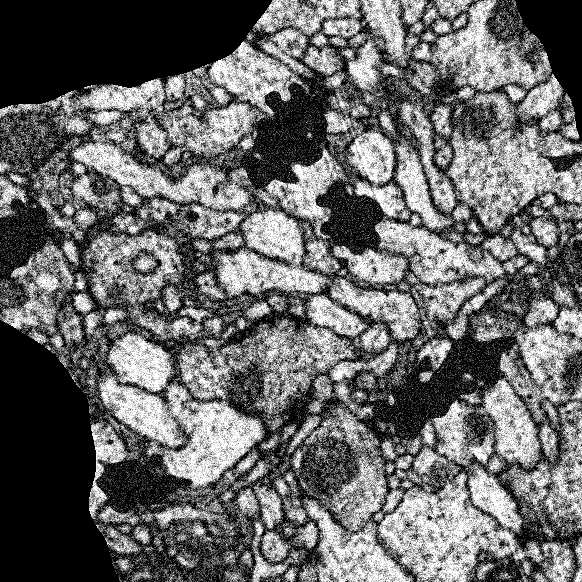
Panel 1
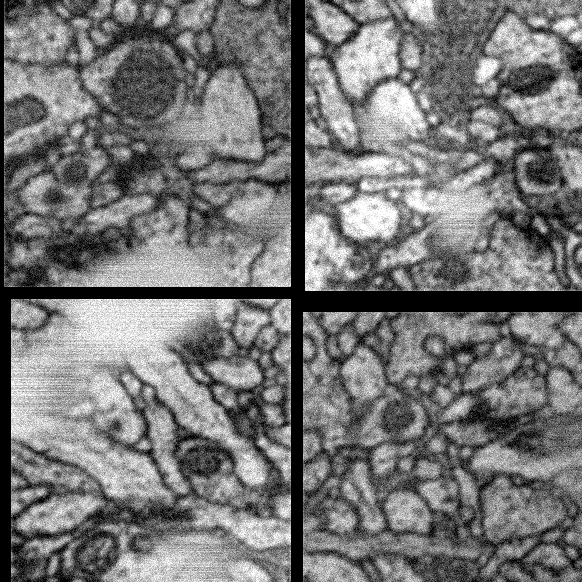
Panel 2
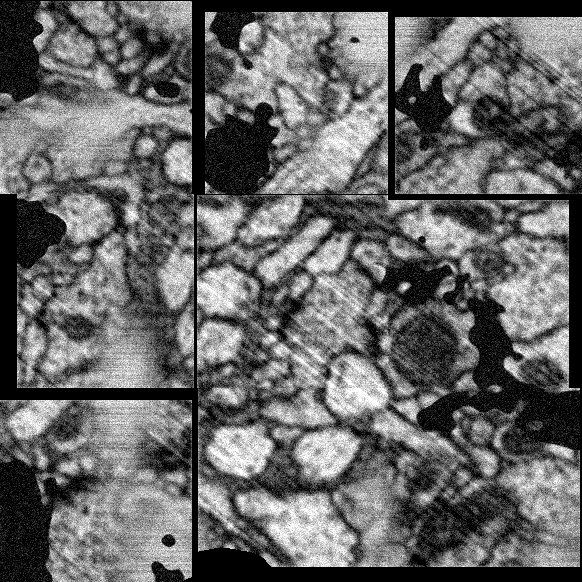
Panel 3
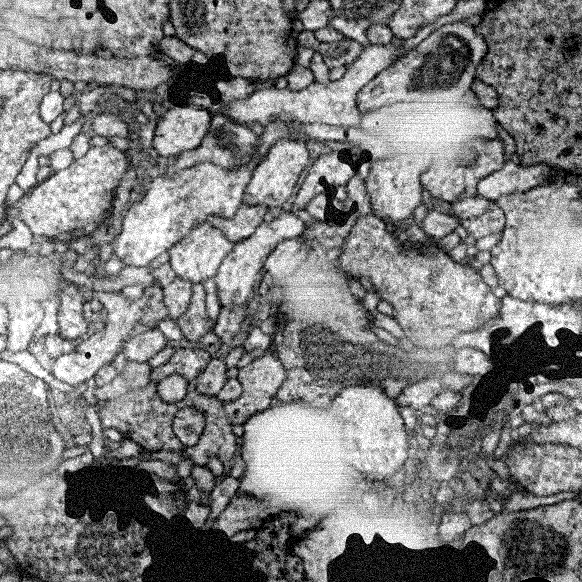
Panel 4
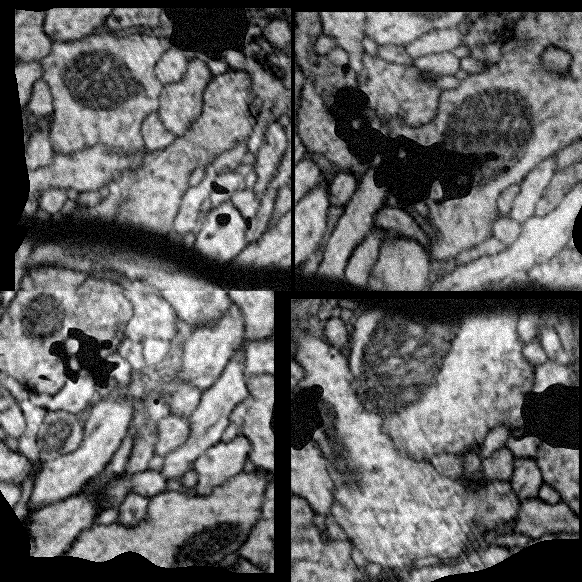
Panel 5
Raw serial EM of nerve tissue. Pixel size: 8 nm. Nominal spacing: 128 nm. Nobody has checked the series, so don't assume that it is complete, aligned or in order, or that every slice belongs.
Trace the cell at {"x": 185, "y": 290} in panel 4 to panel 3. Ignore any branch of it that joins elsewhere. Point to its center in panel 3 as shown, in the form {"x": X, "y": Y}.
{"x": 185, "y": 332}

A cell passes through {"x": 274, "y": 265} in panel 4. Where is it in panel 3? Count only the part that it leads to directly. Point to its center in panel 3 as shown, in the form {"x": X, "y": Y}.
{"x": 328, "y": 257}

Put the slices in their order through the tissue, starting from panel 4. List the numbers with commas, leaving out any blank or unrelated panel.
4, 1, 3, 2, 5

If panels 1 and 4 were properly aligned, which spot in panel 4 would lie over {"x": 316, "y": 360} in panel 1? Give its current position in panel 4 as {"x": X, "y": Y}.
{"x": 337, "y": 277}

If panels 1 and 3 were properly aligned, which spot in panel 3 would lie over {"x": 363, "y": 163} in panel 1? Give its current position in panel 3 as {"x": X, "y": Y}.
{"x": 187, "y": 169}

